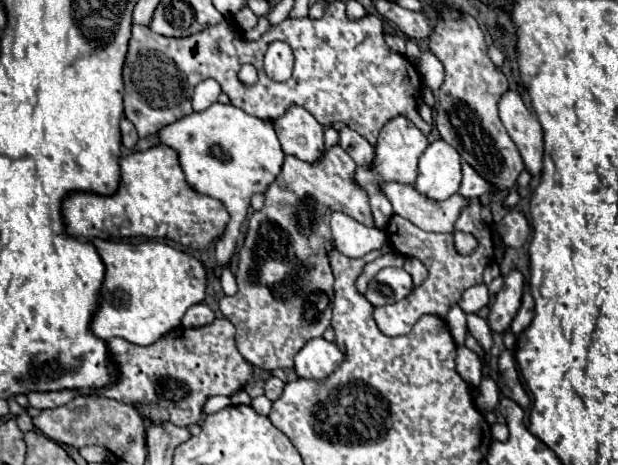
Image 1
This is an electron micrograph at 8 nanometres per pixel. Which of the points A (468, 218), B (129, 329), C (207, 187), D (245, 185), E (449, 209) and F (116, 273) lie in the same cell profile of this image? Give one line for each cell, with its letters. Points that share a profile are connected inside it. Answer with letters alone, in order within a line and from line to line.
A
B F
C D
E

